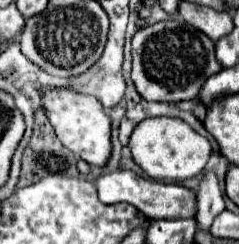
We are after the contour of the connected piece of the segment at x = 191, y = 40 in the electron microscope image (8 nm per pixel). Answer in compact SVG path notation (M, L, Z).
M167 20L141 28L133 36L131 54L133 54L131 80L143 100L155 100L155 102L193 100L199 92L199 86L209 76L221 70L215 58L213 40L203 32L199 32L197 28L185 24L183 20Z

